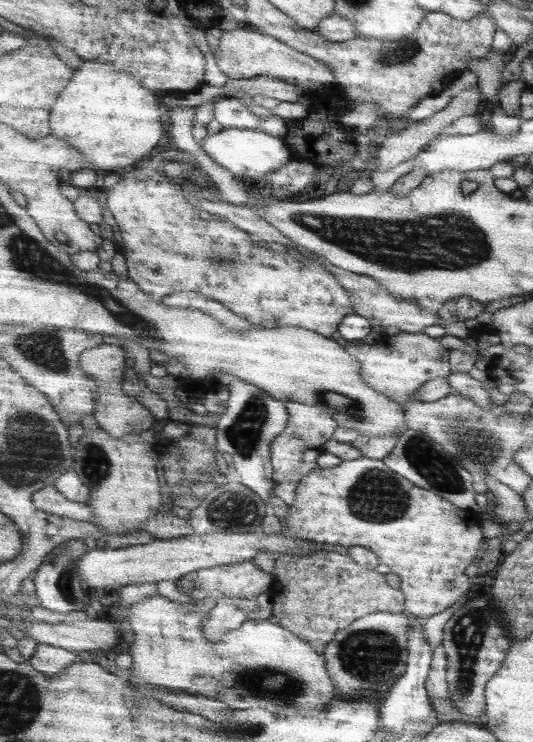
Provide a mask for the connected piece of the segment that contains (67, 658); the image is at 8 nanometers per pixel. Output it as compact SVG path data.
M37 644L35 654L29 658L31 664L43 672L43 674L59 674L63 670L67 670L69 666L77 664L77 654L65 650L65 648L57 648L57 646L45 646L45 644Z

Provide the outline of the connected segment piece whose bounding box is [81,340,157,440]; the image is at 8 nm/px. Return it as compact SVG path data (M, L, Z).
M107 340L101 346L95 346L91 350L85 350L85 354L81 354L81 366L83 372L87 376L93 378L95 384L99 384L101 392L97 396L97 410L95 410L95 420L99 422L99 428L113 434L115 438L125 438L129 434L143 434L149 432L151 426L155 424L157 418L153 418L153 414L135 398L127 396L121 388L121 380L123 380L123 372L125 372L125 348L119 346L117 342Z

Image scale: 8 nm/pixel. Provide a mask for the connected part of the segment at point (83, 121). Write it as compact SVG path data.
M87 62L77 68L73 80L65 88L65 94L61 94L61 98L53 106L53 134L69 140L71 146L75 146L95 164L95 168L115 170L133 166L139 158L143 160L143 156L149 154L153 148L159 148L159 140L169 134L163 118L165 110L153 90L141 86L131 74L113 70L111 64Z

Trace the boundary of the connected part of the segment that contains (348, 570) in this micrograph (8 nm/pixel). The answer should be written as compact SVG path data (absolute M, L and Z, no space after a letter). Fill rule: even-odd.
M315 552L309 556L285 556L275 560L273 616L279 618L279 626L295 636L311 642L321 654L337 638L337 634L367 614L407 614L407 598L401 588L389 584L385 574L367 570L353 562L349 554L339 552Z

